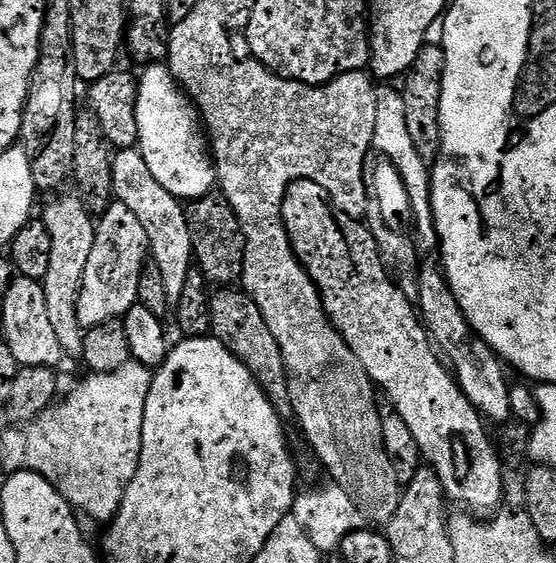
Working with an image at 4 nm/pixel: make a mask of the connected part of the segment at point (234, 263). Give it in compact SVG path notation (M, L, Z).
M213 192L193 198L187 203L184 215L190 228L190 244L194 255L195 265L209 283L220 288L228 288L239 283L244 276L244 249L246 240L242 232L242 224L224 199L224 195Z

